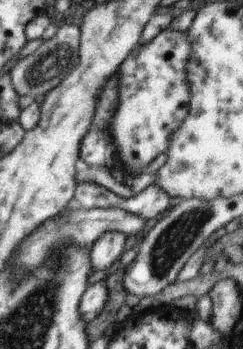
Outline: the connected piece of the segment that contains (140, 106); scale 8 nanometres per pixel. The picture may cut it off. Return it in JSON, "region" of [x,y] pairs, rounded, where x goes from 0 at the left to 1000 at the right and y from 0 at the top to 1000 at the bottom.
{"region":[[[691,74],[601,126],[547,135],[527,169],[490,186],[486,289],[444,372],[490,464],[490,490],[461,496],[502,524],[539,530],[609,467],[650,444],[691,444],[708,387],[778,330],[790,261],[770,192],[790,152],[778,100]]]}

